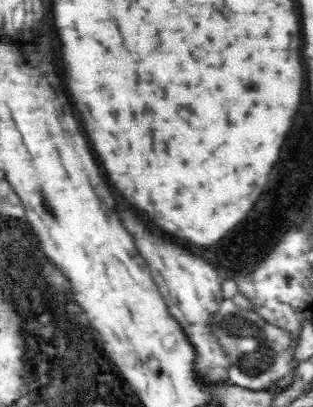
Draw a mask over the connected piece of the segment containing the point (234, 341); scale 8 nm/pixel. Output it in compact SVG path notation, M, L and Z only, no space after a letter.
M222 300L218 309L210 314L207 326L222 354L228 358L227 379L231 384L262 390L268 384L294 374L297 363L293 356L297 347L292 344L289 333L266 323L253 310L239 308L231 300Z

